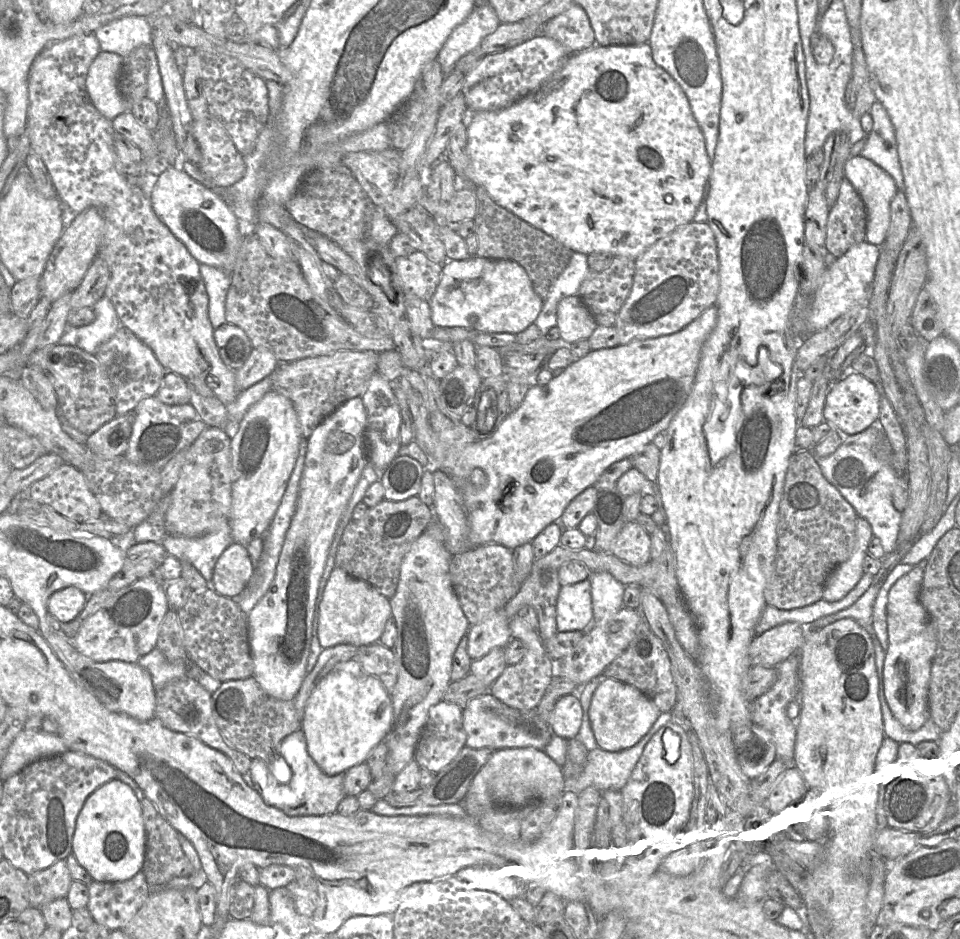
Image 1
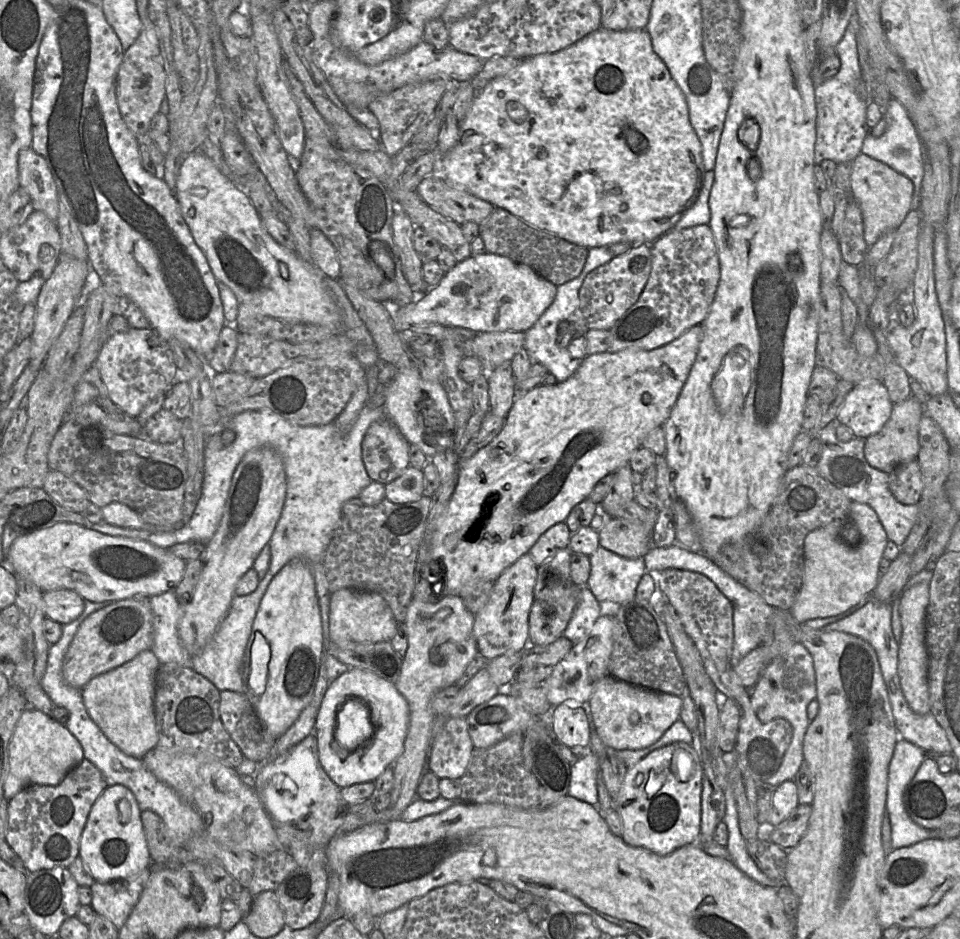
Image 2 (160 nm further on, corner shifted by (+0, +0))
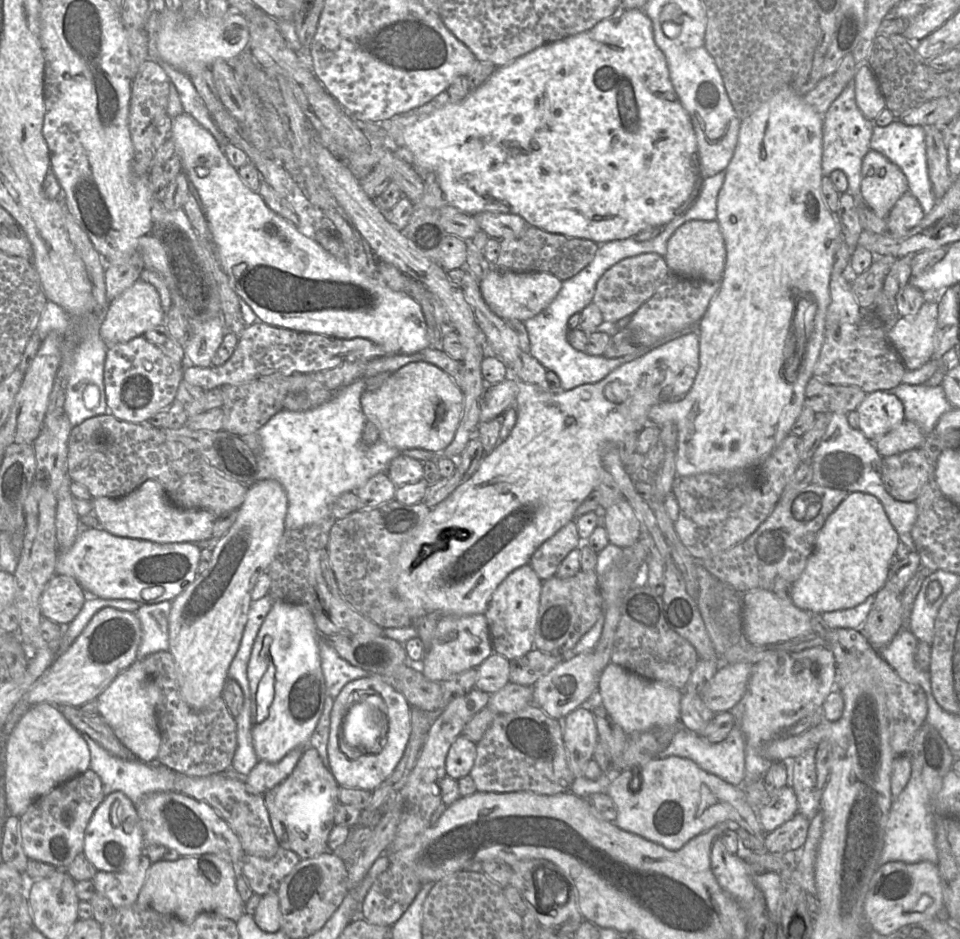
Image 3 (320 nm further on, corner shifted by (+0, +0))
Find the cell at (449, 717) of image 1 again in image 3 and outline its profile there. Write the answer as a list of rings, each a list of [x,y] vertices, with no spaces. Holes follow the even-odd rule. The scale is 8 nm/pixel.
[[[462,734],[456,738],[446,757],[447,776],[458,780],[470,774],[476,758],[476,745]]]

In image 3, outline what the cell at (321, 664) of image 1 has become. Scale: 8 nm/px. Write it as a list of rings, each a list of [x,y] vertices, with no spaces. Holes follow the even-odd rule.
[[[297,747],[278,762],[259,761],[245,777],[247,789],[263,796],[291,774],[304,750]]]

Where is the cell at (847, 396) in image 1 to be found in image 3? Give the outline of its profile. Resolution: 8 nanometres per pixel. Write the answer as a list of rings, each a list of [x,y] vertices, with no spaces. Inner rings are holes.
[[[889,391],[868,393],[856,410],[860,418],[859,429],[871,441],[876,441],[906,420],[903,403]]]

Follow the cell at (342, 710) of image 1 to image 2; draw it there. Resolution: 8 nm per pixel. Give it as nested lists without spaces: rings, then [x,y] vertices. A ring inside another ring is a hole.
[[[350,668],[331,681],[317,711],[313,734],[317,739],[320,764],[330,779],[340,788],[363,782],[374,782],[399,755],[409,723],[409,706],[395,684],[359,668]],[[349,698],[361,700],[368,709],[375,726],[376,737],[372,745],[347,751],[336,739],[336,715]]]

